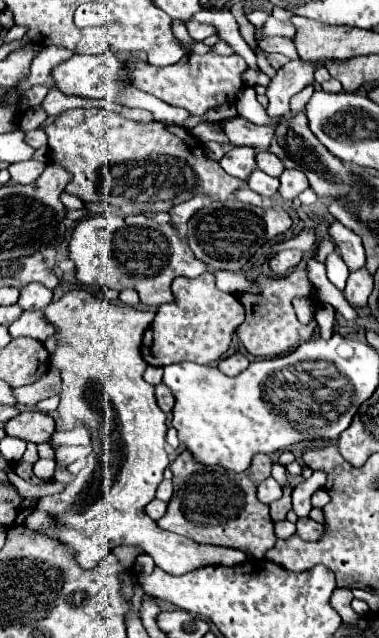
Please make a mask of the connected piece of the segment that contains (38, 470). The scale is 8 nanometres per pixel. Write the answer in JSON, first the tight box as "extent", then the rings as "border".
{"extent":[33,458,55,478],"border":[[[39,458],[33,466],[33,472],[39,476],[39,478],[51,478],[53,476],[53,470],[55,470],[55,462],[53,460],[45,460],[45,458]]]}

